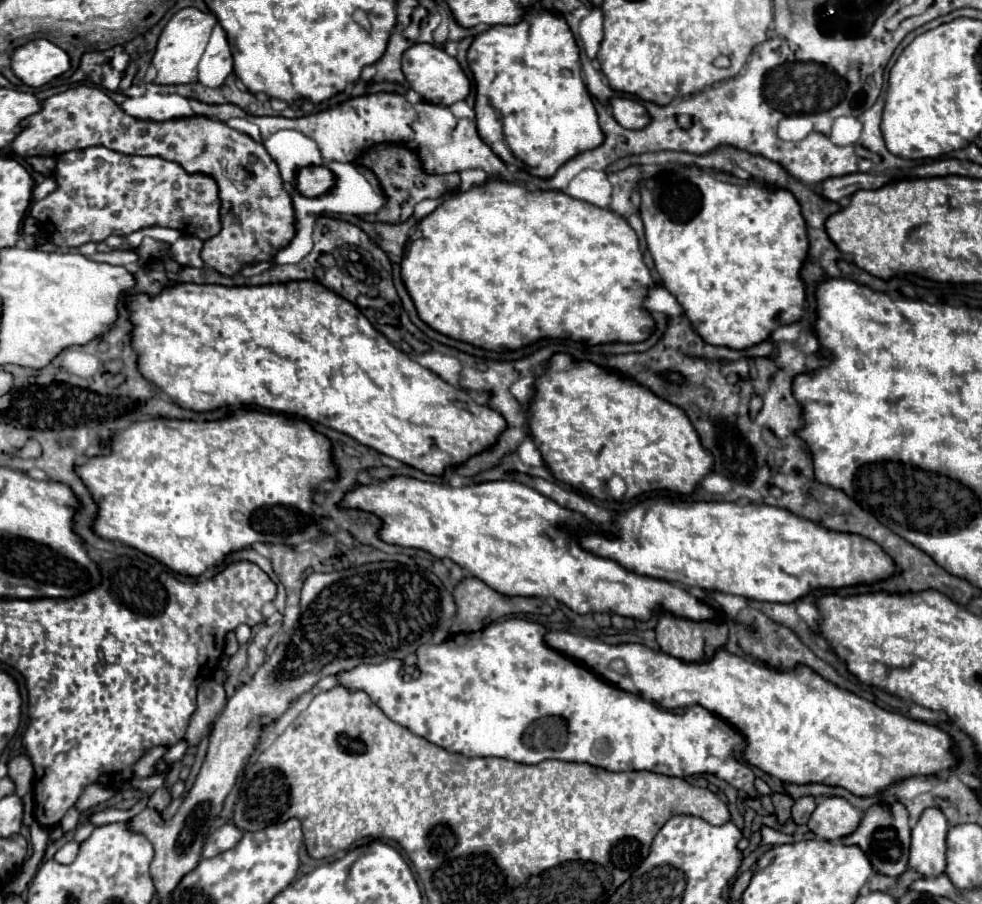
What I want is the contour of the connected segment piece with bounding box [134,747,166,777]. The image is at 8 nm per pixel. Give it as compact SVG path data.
M154 747L150 749L136 765L134 765L134 775L138 777L148 777L156 773L156 763L160 761L160 757L166 753L164 747Z

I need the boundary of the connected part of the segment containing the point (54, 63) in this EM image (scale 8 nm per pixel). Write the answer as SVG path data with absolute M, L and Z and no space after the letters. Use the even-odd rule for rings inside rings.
M34 39L12 55L14 75L28 87L42 87L70 69L70 57L48 39Z

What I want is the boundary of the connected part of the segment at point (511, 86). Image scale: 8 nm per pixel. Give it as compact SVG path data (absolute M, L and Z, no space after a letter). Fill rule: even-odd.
M542 11L538 15L526 15L524 21L516 25L490 27L470 45L468 63L476 81L474 111L478 133L506 165L520 167L540 179L552 179L562 163L568 163L574 155L600 147L606 141L604 131L598 125L592 97L582 79L578 45L562 15ZM564 69L570 71L568 77L562 73Z

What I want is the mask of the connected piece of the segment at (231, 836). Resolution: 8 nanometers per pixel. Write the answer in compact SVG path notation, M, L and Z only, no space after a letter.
M226 823L208 837L202 849L202 857L216 857L218 853L232 849L240 839L242 839L242 831L234 827L234 823Z

